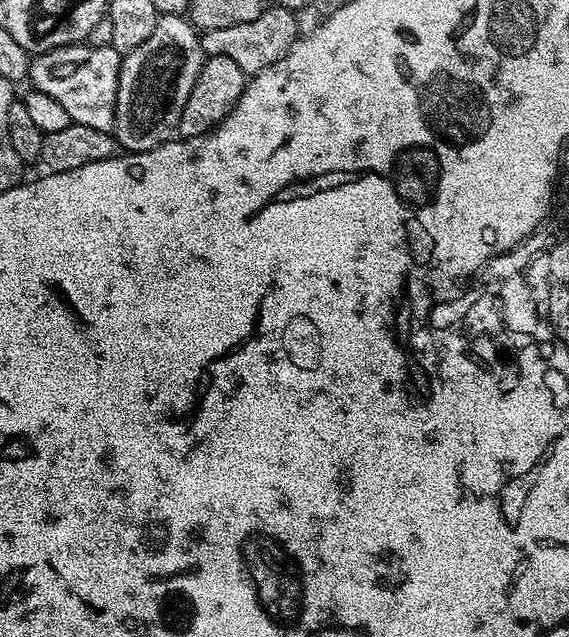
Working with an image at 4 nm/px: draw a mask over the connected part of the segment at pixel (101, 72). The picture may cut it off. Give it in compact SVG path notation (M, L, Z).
M92 43L63 45L35 54L32 66L28 69L30 85L38 91L46 91L46 95L62 103L73 123L108 131L116 123L116 92L122 54L108 43L88 44Z

